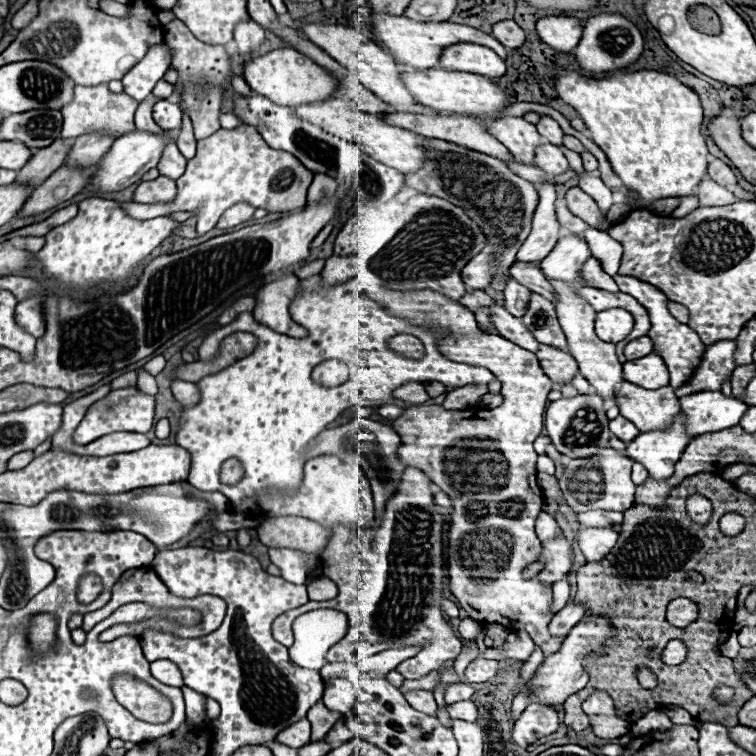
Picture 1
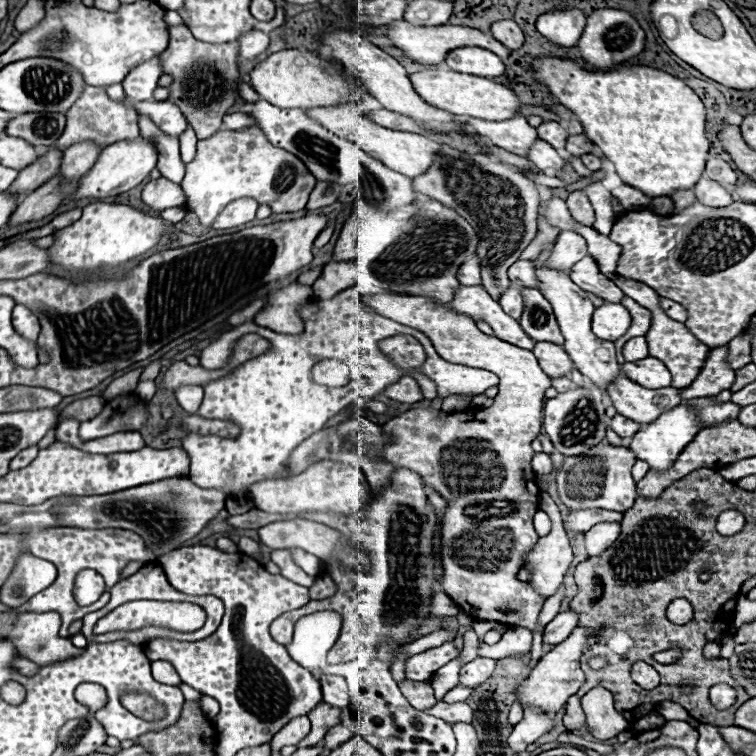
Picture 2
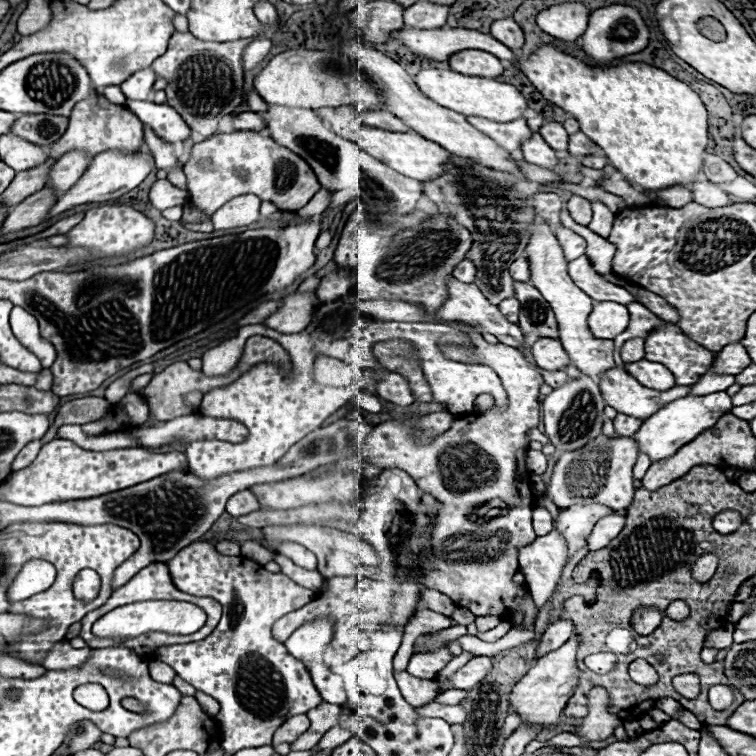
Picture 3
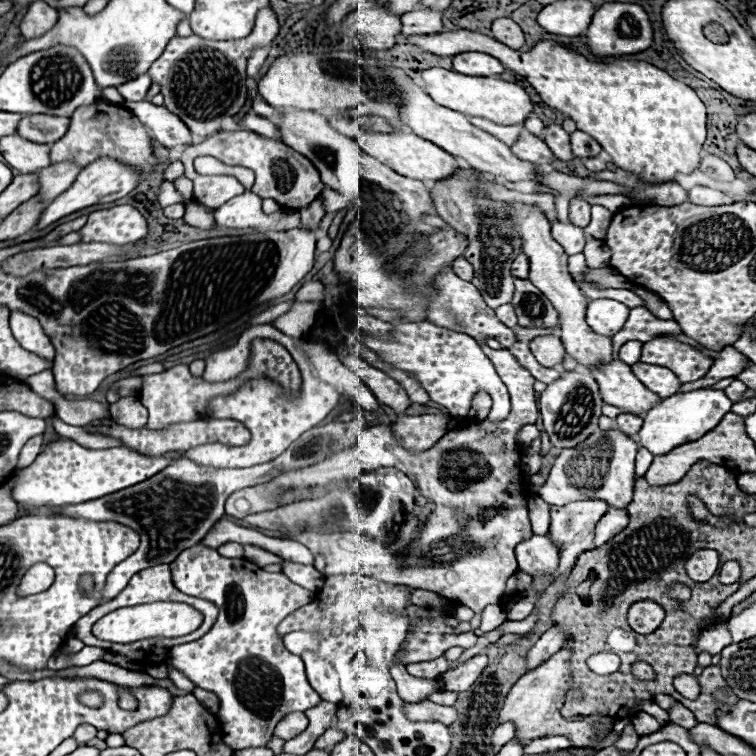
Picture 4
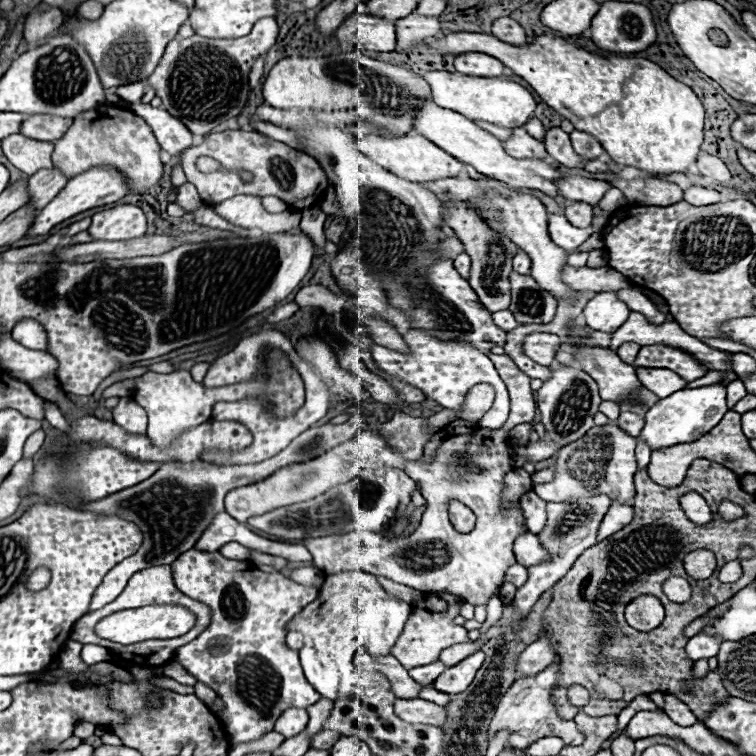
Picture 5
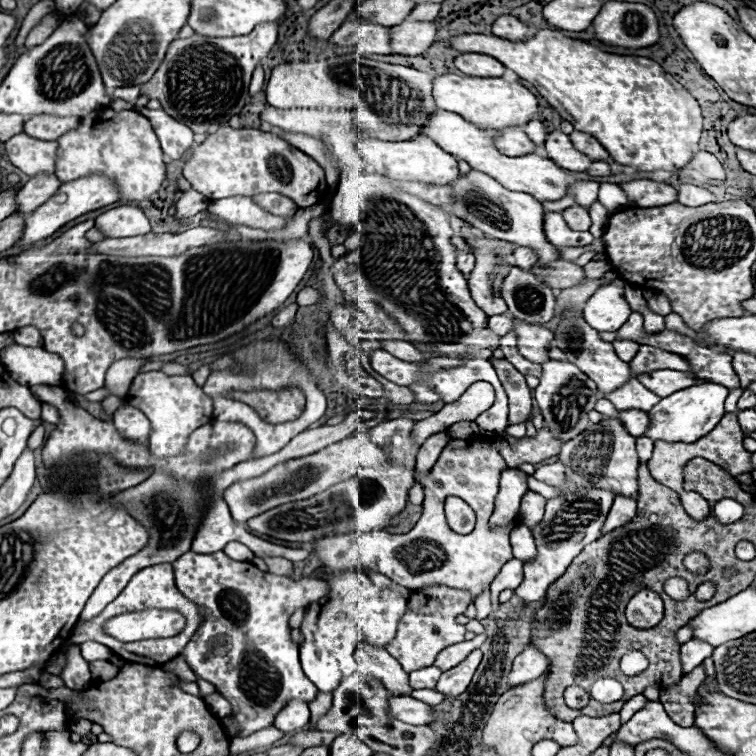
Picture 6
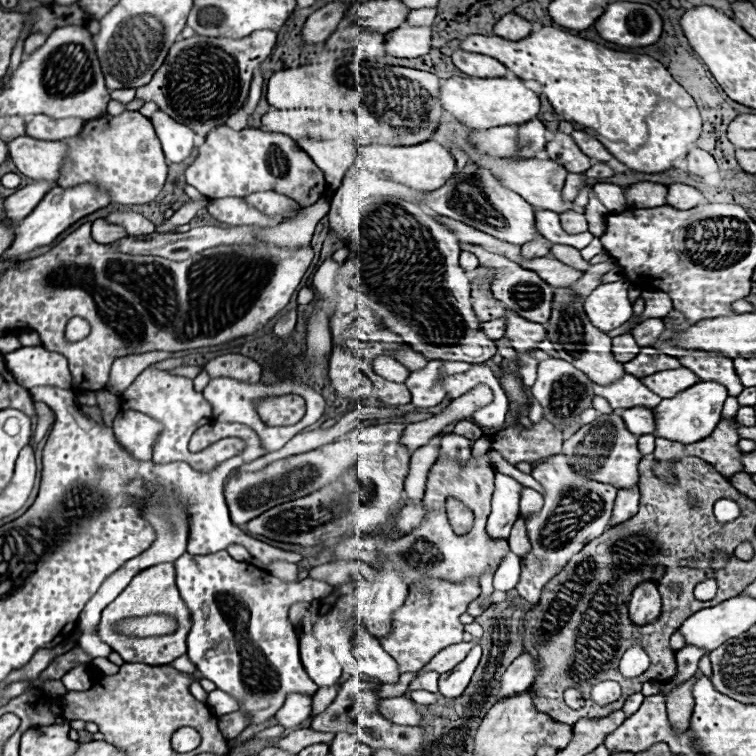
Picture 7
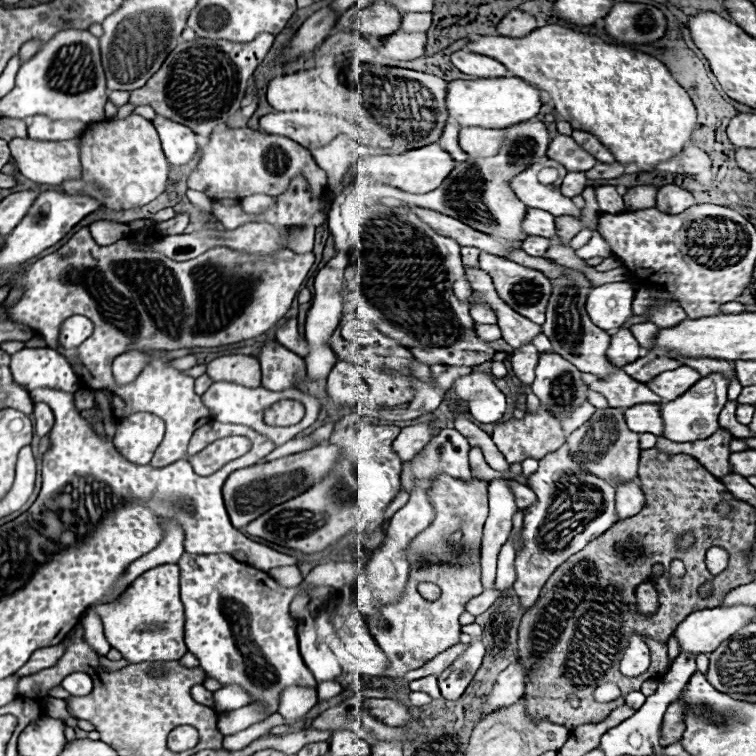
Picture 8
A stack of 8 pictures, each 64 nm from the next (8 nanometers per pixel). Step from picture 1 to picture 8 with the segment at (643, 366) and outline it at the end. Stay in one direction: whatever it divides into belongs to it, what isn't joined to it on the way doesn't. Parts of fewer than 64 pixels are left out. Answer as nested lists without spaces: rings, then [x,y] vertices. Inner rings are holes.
[[[680,366],[676,370],[668,370],[662,372],[660,376],[652,378],[646,386],[656,392],[662,400],[676,400],[676,396],[680,396],[680,392],[686,392],[688,388],[692,388],[692,384],[696,384],[696,380],[700,380],[702,376],[688,366]]]

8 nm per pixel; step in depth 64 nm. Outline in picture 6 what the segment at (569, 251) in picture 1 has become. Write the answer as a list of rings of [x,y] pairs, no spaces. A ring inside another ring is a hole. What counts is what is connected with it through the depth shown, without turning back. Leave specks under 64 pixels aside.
[[[544,212],[544,234],[554,246],[586,246],[594,240],[590,232],[574,232],[566,226],[560,212]]]

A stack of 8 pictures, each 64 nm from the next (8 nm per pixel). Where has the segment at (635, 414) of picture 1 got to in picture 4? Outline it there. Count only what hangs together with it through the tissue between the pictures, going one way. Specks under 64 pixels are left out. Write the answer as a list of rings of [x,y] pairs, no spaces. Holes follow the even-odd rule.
[[[726,346],[722,352],[720,352],[720,358],[712,364],[712,368],[708,370],[708,374],[704,378],[700,378],[698,382],[688,382],[688,384],[682,384],[680,386],[680,392],[690,392],[690,390],[698,390],[698,388],[708,388],[712,384],[716,384],[716,380],[722,380],[722,378],[728,378],[728,376],[738,376],[742,372],[742,366],[744,366],[744,356],[736,350],[736,348],[730,348]],[[612,358],[608,364],[600,364],[600,368],[594,368],[590,372],[600,384],[602,400],[606,404],[618,406],[622,412],[640,416],[662,400],[644,388],[644,384],[632,374],[632,368],[622,360]]]

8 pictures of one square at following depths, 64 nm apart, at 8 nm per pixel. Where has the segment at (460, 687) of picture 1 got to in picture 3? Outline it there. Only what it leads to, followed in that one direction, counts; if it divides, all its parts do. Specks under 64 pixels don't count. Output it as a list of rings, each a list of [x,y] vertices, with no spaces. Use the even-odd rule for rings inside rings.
[[[446,690],[446,692],[436,696],[436,702],[440,702],[440,704],[458,704],[464,696],[466,696],[464,690]]]

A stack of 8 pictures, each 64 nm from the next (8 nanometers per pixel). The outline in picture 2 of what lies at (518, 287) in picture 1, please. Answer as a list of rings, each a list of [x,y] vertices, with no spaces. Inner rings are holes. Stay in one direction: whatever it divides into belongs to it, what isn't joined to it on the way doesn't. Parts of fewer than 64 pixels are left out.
[[[442,144],[442,154],[432,164],[432,168],[412,180],[414,190],[432,200],[444,202],[444,206],[460,212],[464,220],[476,228],[480,244],[476,248],[476,258],[480,260],[482,288],[500,302],[504,312],[512,318],[520,318],[524,302],[520,290],[510,288],[508,268],[520,258],[520,252],[534,240],[538,232],[538,190],[536,184],[520,174],[508,164],[500,164],[488,156],[464,154]],[[510,288],[510,290],[508,290]],[[508,290],[508,292],[506,292]],[[506,292],[506,294],[504,294]],[[504,294],[504,296],[502,296]],[[502,296],[502,298],[500,298]]]

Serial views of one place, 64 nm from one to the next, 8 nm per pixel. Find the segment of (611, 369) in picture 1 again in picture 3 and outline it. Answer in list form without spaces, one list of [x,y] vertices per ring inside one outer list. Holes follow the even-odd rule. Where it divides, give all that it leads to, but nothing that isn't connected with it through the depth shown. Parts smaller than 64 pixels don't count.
[[[536,216],[532,226],[530,226],[530,240],[526,246],[526,258],[530,262],[530,284],[540,290],[540,294],[548,300],[552,310],[556,312],[558,318],[558,328],[560,328],[560,340],[564,344],[564,350],[568,352],[572,364],[578,366],[580,372],[598,378],[602,376],[608,368],[614,366],[614,342],[612,340],[596,340],[588,328],[588,314],[592,312],[594,300],[584,296],[580,288],[572,282],[568,276],[568,262],[564,260],[562,248],[558,240],[554,238],[550,226]]]

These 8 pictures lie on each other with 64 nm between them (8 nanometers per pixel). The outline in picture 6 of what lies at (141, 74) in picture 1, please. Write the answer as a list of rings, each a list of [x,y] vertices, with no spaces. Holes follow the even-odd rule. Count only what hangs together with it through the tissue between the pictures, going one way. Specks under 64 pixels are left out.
[[[126,86],[126,88],[116,88],[114,98],[120,98],[120,100],[126,100],[126,102],[134,102],[138,96],[140,96],[140,86]]]

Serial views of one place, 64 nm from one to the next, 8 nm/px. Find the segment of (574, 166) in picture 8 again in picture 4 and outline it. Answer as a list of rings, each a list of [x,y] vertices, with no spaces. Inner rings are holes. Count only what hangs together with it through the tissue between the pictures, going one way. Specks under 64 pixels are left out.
[[[556,124],[546,126],[544,132],[542,132],[542,136],[544,136],[544,142],[548,144],[548,148],[552,150],[552,154],[558,160],[570,162],[570,160],[576,158],[576,156],[572,156],[572,150],[570,150],[570,134],[564,132],[562,126],[556,126]]]

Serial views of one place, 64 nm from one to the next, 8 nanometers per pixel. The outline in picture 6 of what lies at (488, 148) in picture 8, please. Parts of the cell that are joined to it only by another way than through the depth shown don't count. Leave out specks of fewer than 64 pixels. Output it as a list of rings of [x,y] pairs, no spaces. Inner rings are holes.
[[[508,126],[508,128],[500,128],[494,136],[492,136],[496,148],[500,152],[504,152],[506,156],[524,156],[524,154],[537,153],[537,155],[547,158],[545,147],[534,146],[528,136],[524,134],[524,130],[520,126]]]

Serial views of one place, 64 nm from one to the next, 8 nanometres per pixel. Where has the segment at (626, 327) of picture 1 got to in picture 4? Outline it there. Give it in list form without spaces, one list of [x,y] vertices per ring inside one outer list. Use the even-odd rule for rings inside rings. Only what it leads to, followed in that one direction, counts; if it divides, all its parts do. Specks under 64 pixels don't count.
[[[598,298],[598,300],[588,302],[586,322],[594,332],[604,334],[604,336],[614,336],[628,320],[628,312],[630,308],[616,300]]]

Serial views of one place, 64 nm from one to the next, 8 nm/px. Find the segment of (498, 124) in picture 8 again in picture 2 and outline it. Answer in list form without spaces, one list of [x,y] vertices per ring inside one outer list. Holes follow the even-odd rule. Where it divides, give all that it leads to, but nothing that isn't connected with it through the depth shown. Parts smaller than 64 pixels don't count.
[[[426,68],[422,72],[416,72],[410,76],[412,86],[416,92],[432,106],[448,110],[452,114],[462,114],[462,116],[472,116],[472,118],[482,118],[482,120],[508,120],[518,114],[522,102],[518,100],[516,92],[504,84],[498,84],[494,80],[482,78],[482,76],[472,76],[472,74],[460,74],[448,68]]]

